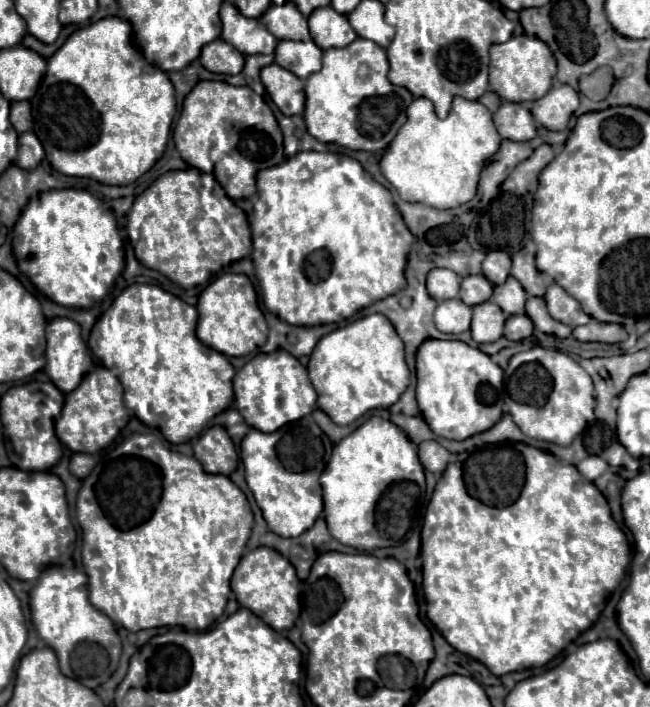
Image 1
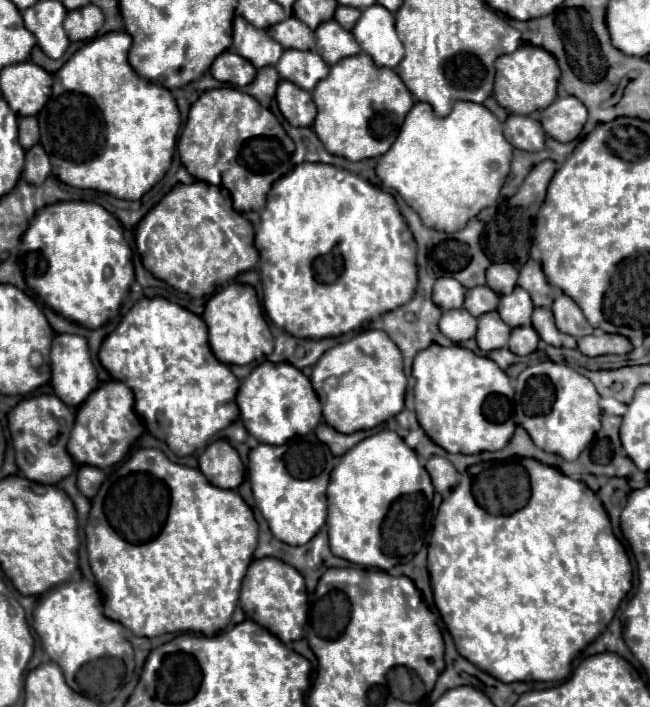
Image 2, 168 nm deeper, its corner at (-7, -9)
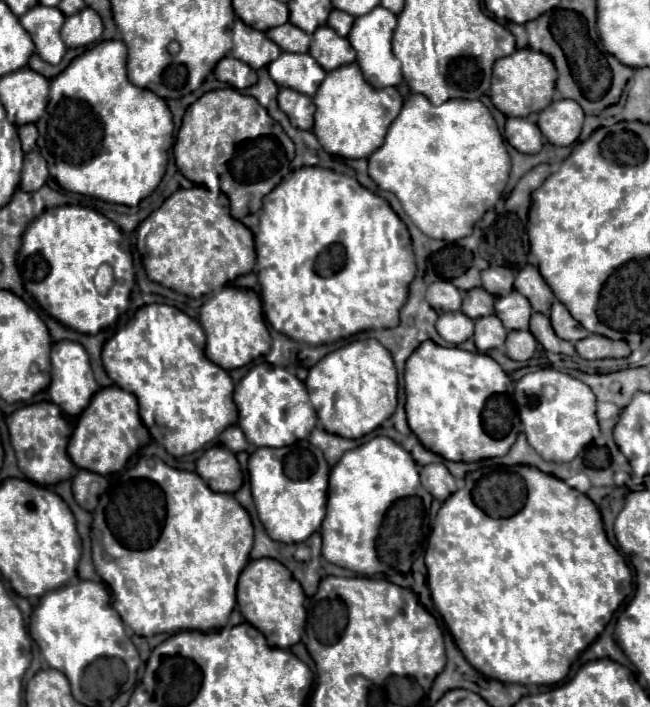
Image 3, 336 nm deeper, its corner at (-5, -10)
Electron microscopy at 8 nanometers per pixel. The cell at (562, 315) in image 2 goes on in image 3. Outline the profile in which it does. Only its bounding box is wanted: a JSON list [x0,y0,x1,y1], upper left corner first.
[550,302,590,342]

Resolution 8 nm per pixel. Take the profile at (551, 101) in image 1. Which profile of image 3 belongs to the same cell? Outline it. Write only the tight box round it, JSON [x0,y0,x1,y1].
[538,100,584,146]

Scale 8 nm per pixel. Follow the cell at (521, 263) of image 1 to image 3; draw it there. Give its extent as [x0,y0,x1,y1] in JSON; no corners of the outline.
[514,264,554,314]

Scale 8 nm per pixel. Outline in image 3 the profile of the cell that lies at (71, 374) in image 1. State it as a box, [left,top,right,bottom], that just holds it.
[50,340,98,416]

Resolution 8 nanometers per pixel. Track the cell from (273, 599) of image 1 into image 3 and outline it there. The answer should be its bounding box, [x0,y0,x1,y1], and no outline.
[236,558,307,648]

